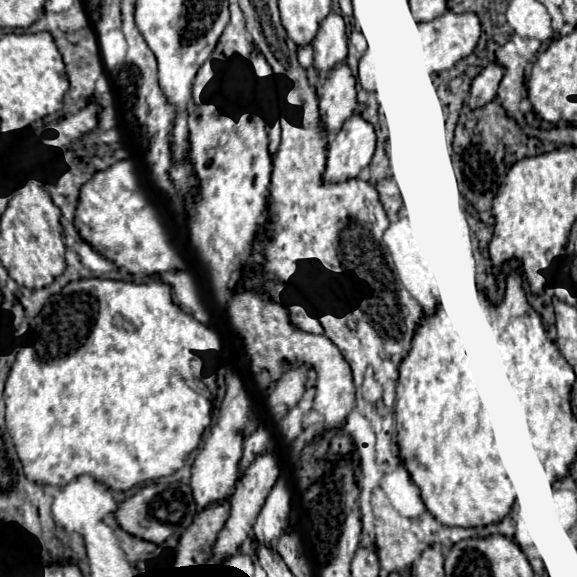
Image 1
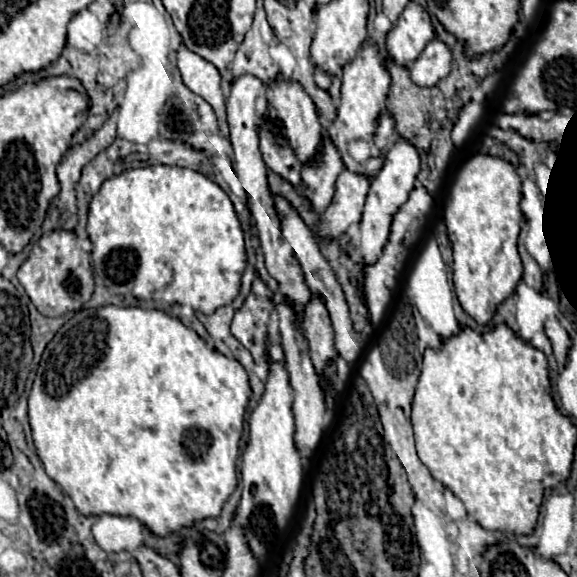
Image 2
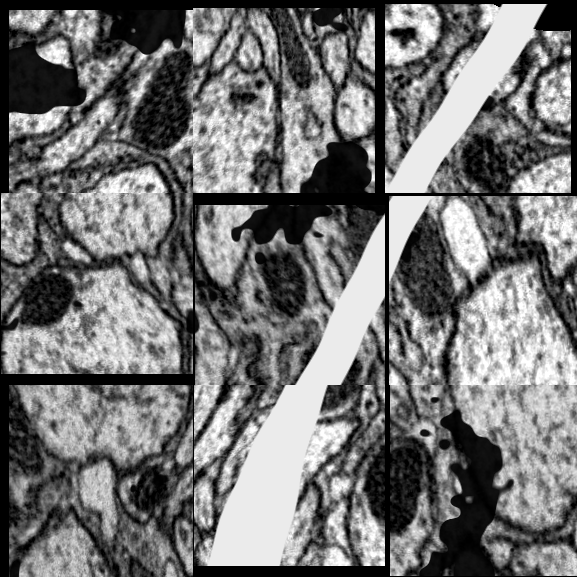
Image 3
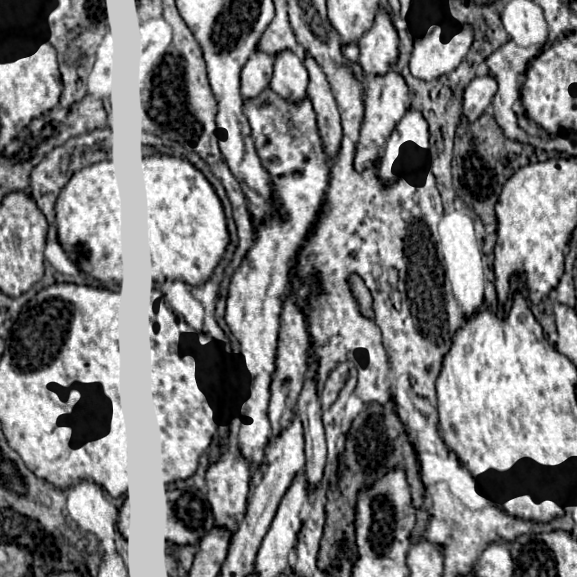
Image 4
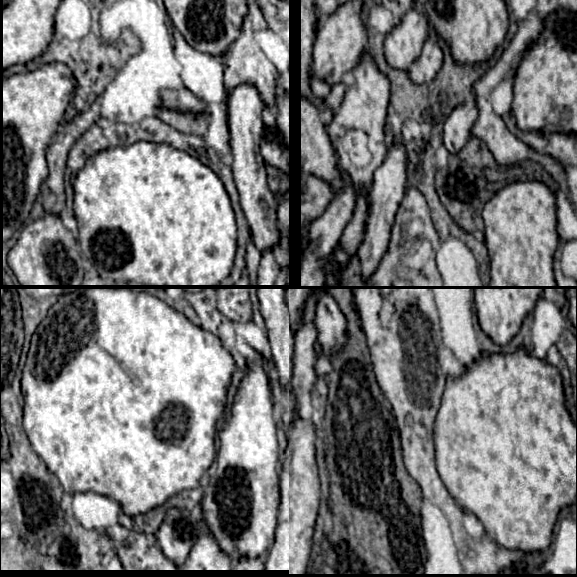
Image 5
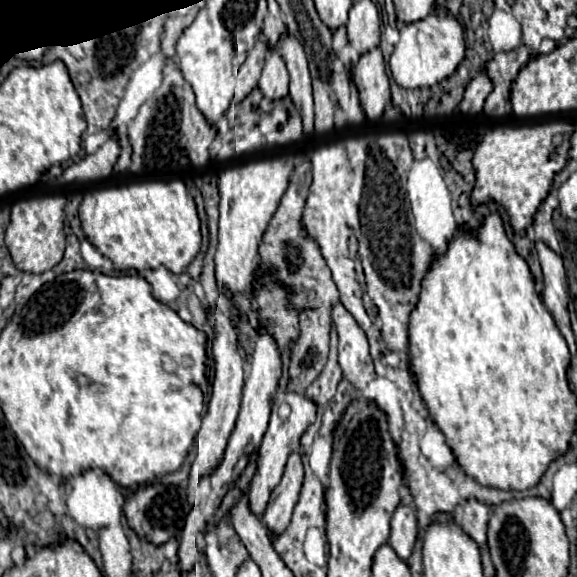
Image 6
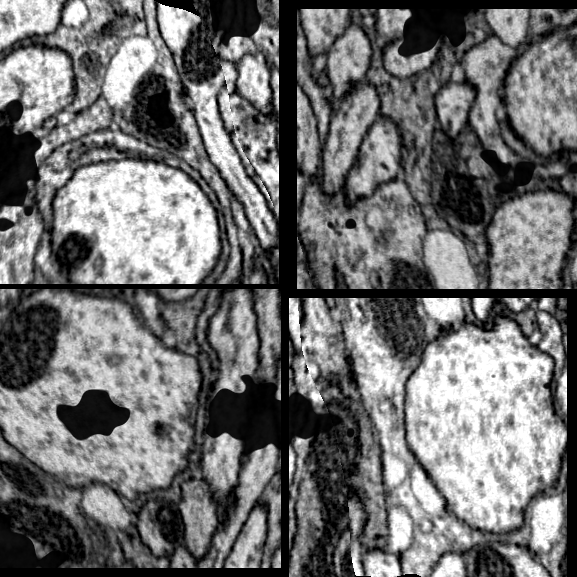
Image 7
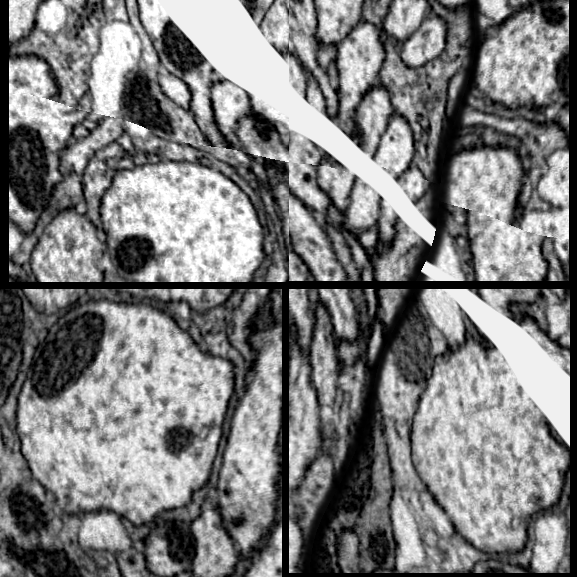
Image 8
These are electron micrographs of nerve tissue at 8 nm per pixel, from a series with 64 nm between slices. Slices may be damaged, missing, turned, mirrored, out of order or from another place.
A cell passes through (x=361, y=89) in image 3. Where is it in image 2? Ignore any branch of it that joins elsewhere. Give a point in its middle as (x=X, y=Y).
(x=390, y=189)

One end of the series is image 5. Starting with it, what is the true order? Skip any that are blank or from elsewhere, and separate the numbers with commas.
5, 2, 8, 7, 4, 1, 6, 3

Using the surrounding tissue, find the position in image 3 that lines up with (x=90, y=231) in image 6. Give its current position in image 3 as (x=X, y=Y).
(x=69, y=227)

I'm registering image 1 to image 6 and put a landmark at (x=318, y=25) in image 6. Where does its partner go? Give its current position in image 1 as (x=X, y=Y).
(x=283, y=30)

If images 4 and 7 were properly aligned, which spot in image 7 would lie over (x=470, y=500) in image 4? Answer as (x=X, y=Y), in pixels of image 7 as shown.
(x=426, y=499)

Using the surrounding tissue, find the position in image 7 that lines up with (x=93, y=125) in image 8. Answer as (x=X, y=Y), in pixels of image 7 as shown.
(x=70, y=117)

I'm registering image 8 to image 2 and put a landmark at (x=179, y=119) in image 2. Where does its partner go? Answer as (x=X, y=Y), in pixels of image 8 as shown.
(x=148, y=109)

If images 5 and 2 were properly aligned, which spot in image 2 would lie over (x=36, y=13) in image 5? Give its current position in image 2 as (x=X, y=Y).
(x=48, y=31)

